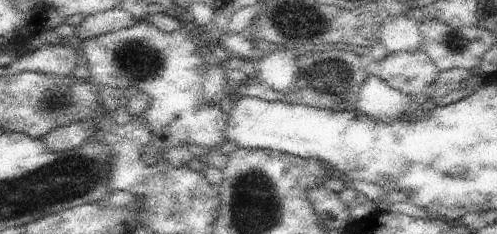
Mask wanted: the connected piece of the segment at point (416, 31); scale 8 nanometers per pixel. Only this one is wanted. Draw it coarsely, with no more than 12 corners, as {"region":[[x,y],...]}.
{"region":[[389,18],[380,42],[389,53],[422,46],[420,23]]}

